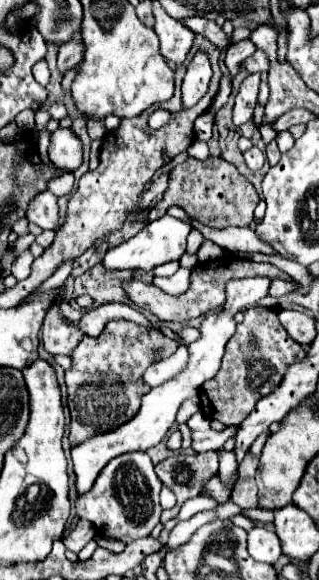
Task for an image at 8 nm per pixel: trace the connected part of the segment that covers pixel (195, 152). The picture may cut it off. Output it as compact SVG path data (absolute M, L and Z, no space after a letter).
M195 140L191 144L191 148L187 150L187 154L189 154L191 158L195 158L195 160L207 160L207 158L209 158L209 148L207 143Z

